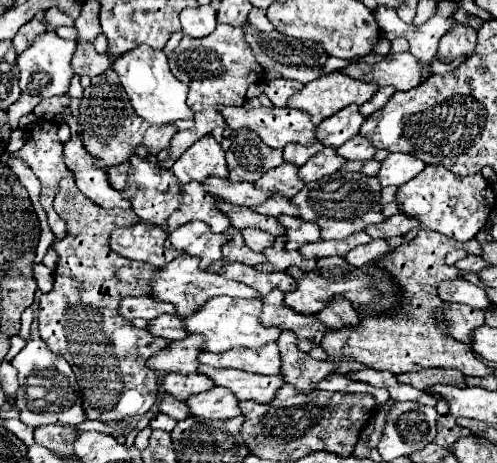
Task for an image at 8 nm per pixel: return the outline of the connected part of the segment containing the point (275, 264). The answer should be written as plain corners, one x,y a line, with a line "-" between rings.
276,237
274,245
272,247
266,247
262,251
262,255
266,257
266,261
262,265
258,265
256,269
258,271
266,271
266,273
272,273
272,271
286,271
288,267
296,265
300,271
308,273
314,269
316,261
308,261
304,257
300,257
298,251
286,251
284,249
284,237

